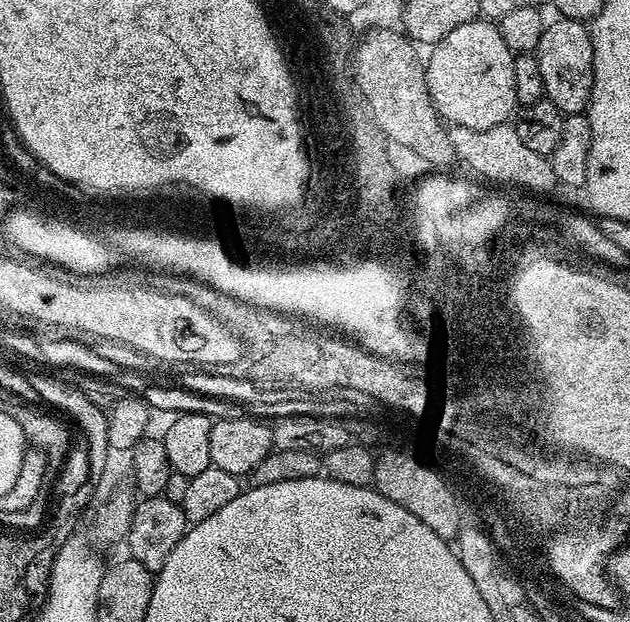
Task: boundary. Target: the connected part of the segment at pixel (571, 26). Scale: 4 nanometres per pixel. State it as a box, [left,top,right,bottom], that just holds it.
[536,18,595,113]

